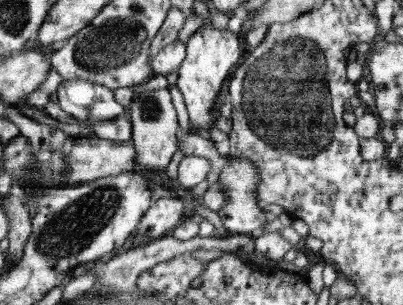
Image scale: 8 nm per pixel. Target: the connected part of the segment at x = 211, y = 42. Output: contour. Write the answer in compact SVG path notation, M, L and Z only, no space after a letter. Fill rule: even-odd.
M200 27L186 42L185 60L178 68L177 88L183 95L183 100L188 110L189 122L196 130L211 130L213 122L213 98L217 96L223 80L231 72L231 68L241 58L241 42L239 38L229 30L217 30L217 28Z

